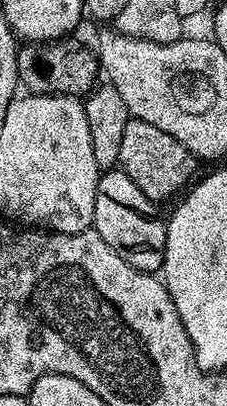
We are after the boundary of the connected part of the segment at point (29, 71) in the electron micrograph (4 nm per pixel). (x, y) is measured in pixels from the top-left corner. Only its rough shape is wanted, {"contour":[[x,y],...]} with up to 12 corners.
{"contour":[[64,37],[23,45],[19,83],[33,95],[86,97],[101,70]]}

